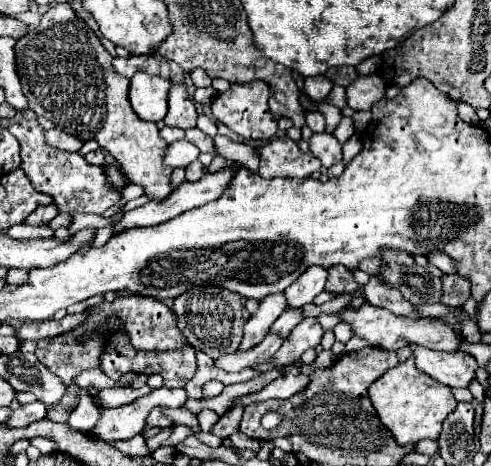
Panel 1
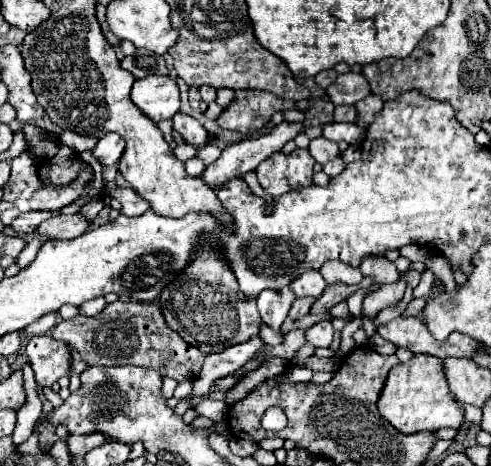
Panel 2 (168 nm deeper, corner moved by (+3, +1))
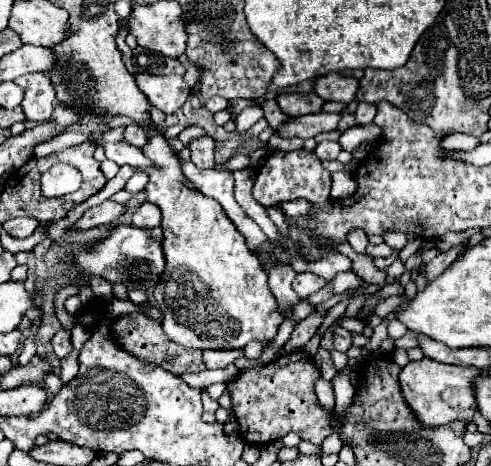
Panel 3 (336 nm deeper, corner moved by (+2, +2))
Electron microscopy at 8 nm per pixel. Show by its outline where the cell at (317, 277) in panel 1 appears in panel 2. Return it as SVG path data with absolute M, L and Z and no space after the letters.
M308 271L296 277L296 281L290 283L296 297L320 297L320 293L326 289L326 281L320 275L320 271Z

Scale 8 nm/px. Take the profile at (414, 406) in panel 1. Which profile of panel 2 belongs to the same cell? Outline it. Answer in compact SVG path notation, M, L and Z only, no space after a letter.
M414 355L408 363L396 365L386 379L378 399L380 415L398 431L410 435L420 431L438 431L442 427L462 427L464 407L452 397L444 363L432 355Z

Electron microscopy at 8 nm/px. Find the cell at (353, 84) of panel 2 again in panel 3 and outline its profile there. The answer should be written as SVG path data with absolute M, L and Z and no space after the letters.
M325 74L315 80L315 92L323 100L335 100L341 104L349 104L357 98L359 80L353 76L341 76L341 74Z

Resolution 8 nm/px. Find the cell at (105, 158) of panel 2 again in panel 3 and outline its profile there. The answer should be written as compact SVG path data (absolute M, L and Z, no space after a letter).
M131 124L125 128L125 134L123 134L123 140L129 142L131 146L137 146L141 148L145 144L145 132L141 132L141 128L137 128L137 124Z

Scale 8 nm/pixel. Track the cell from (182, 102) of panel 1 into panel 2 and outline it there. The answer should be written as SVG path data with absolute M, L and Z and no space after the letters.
M176 113L172 117L172 121L174 121L174 129L182 135L184 143L194 145L196 149L202 149L204 145L208 145L208 133L206 133L206 129L194 117Z

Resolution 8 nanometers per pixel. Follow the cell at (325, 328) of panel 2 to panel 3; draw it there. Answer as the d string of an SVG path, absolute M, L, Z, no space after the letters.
M337 326L333 330L333 348L339 350L339 352L347 352L351 346L351 338L349 338L349 332L341 326Z

